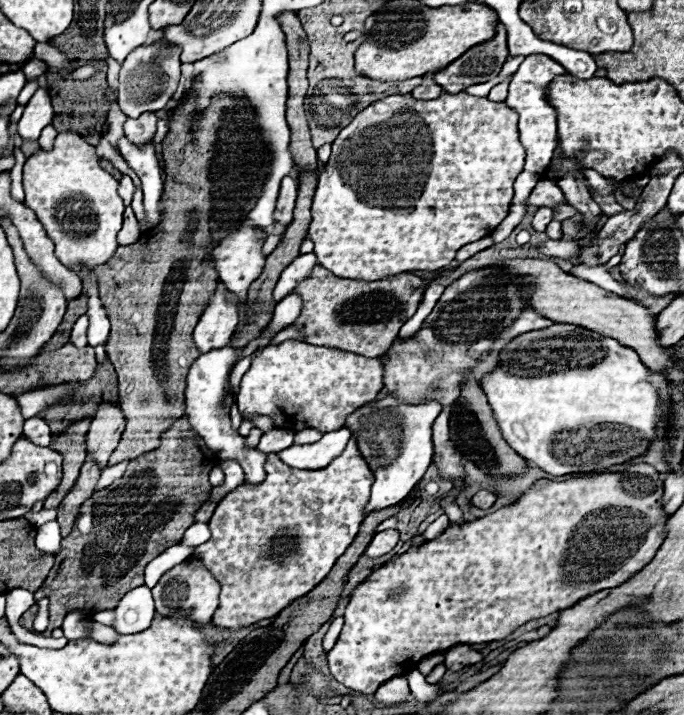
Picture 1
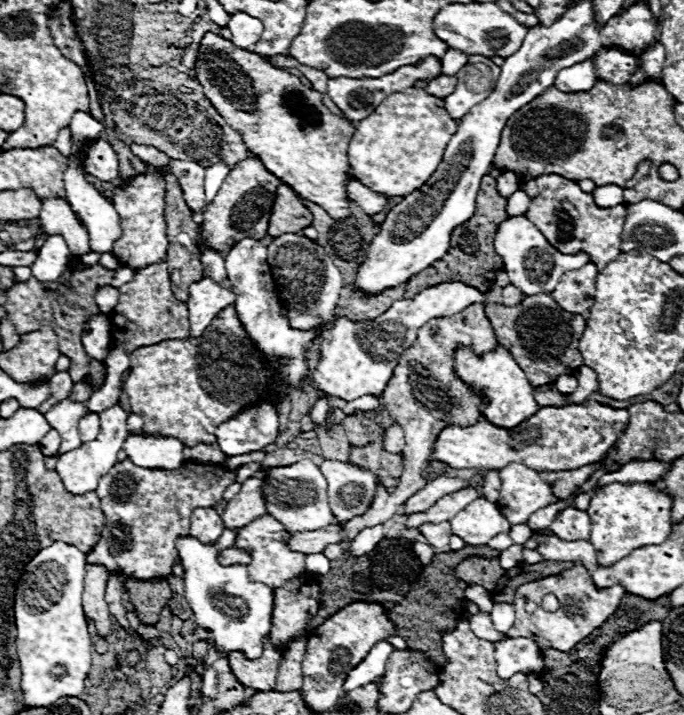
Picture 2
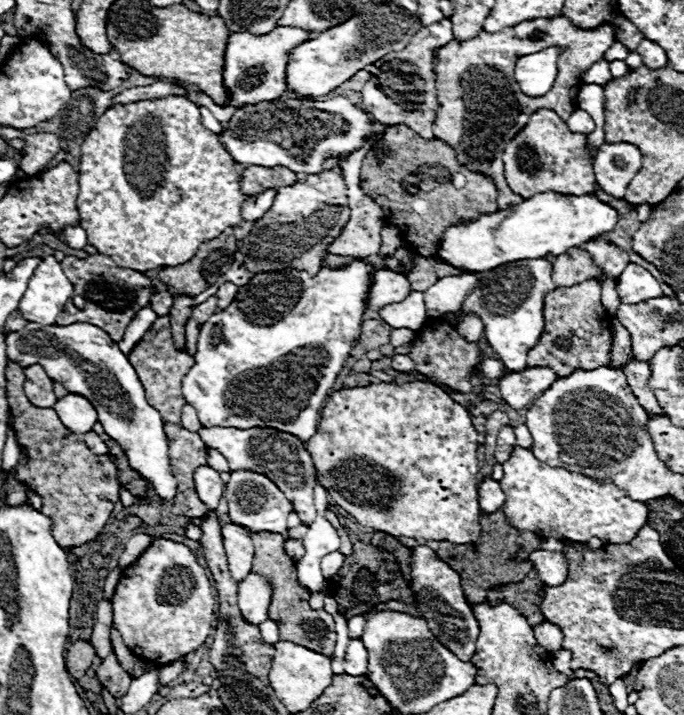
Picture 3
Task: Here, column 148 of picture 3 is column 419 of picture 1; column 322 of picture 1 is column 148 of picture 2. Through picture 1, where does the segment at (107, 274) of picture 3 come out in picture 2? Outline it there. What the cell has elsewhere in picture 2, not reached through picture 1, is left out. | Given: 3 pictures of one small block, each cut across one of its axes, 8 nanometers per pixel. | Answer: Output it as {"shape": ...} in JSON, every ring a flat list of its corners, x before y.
{"shape":[[160,262,160,264,152,264,144,270,138,270,134,280,120,286,118,292,118,304,116,308,112,310,112,320,118,322,124,320,128,326,124,328,118,328,113,322,110,325,110,333,112,341,110,342,110,348,112,350,114,346,124,346,126,352,134,352,142,346,152,346,152,344,158,344,162,340,174,340,174,338,186,338,188,332,190,332,190,324,188,324,188,308,184,302,176,300,176,296,172,294,172,288,170,288,170,272,166,268,166,262]]}

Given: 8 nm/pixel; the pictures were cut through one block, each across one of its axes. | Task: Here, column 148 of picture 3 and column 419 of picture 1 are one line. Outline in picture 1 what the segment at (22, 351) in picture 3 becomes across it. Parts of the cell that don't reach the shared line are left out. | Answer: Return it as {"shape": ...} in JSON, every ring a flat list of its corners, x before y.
{"shape":[[384,396,348,416,346,428,358,438,360,452,376,476,364,516,404,502,418,486,432,462,432,422,438,414,438,402,410,406,398,404,392,396]]}

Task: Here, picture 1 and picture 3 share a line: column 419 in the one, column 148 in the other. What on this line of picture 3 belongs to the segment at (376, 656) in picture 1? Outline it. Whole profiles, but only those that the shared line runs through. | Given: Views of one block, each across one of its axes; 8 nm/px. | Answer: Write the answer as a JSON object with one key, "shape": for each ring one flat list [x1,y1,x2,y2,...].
{"shape":[[156,538,132,566,122,570,112,598,112,618,134,656,154,668,166,666,194,652,210,636,214,620,210,580,188,546]]}

